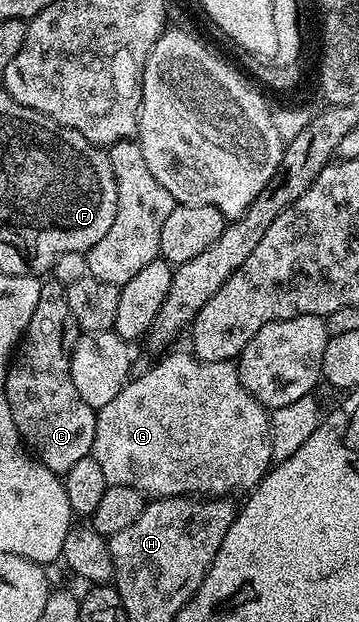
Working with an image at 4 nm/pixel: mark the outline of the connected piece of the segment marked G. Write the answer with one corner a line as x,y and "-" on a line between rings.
192,352
173,353
162,359
158,365
150,367
146,373
138,372
125,386
107,403
107,407
97,410
95,423
95,443
92,456
99,463
109,486
135,487
153,499
162,497
188,497
190,495
233,495
236,489
252,491
261,482
274,464
271,435
269,434
270,410
259,404
247,391
247,387
239,379
237,366
233,361
201,361

